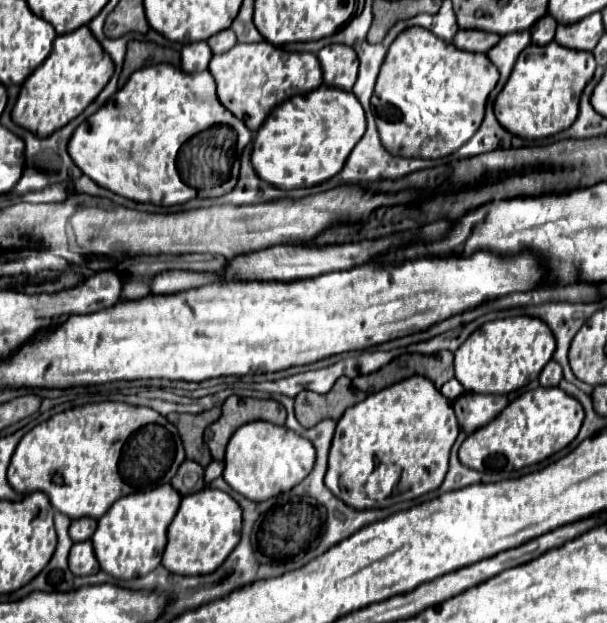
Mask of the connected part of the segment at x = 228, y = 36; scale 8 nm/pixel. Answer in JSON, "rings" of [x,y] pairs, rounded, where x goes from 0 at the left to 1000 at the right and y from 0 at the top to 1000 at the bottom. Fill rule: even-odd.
{"rings":[[[374,45],[374,48],[348,58],[348,61],[341,64],[341,71],[344,71],[344,77],[351,80],[351,87],[367,87],[367,83],[381,80],[381,77],[390,71],[390,61],[387,61],[384,48]]]}

